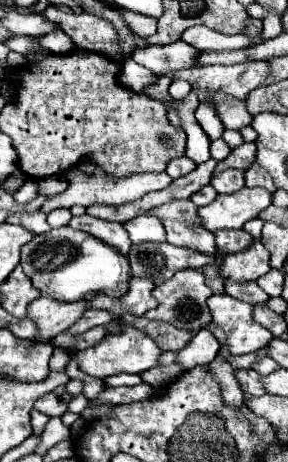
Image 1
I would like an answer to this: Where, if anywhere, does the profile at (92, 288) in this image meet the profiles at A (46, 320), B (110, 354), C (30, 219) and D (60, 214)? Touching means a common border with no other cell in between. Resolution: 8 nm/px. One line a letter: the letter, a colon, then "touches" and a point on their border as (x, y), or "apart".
A: touches (62, 301)
B: apart
C: touches (43, 233)
D: touches (60, 226)

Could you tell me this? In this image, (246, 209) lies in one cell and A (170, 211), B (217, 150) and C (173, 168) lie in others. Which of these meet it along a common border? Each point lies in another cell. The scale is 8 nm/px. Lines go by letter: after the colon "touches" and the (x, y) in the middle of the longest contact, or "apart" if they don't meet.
A: touches (201, 223)
B: apart
C: apart

